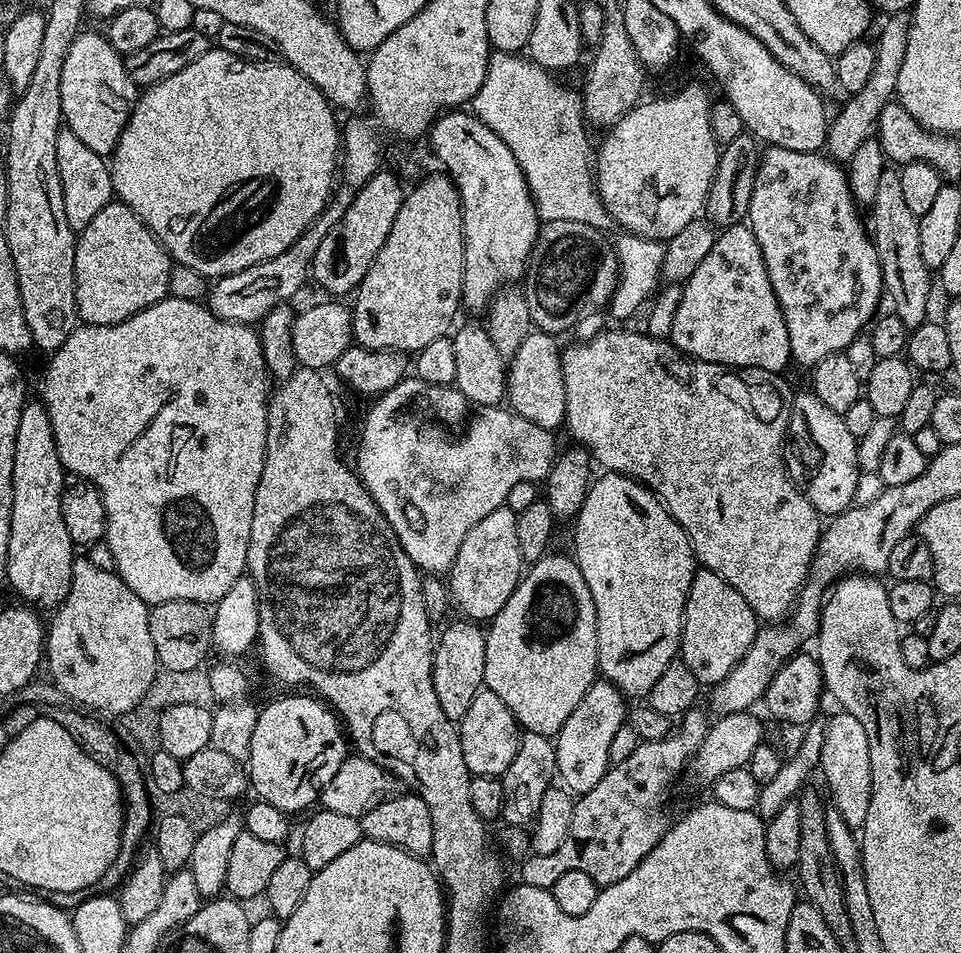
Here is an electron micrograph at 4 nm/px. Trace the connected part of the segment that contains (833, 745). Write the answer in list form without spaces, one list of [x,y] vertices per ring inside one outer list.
[[[836,710],[833,716],[827,717],[826,738],[822,738],[822,758],[820,759],[819,775],[824,775],[828,783],[828,792],[832,795],[832,804],[840,815],[840,820],[848,828],[863,829],[866,814],[870,810],[872,793],[874,791],[874,773],[870,770],[870,738],[866,738],[866,730],[862,722],[854,718],[854,714],[843,710]]]

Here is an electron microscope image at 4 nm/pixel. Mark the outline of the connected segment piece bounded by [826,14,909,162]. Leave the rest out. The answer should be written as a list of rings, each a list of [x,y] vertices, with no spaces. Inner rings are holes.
[[[892,14],[880,28],[880,37],[874,40],[873,72],[866,84],[847,97],[848,101],[840,108],[840,113],[831,117],[828,125],[826,152],[837,162],[846,162],[854,158],[854,150],[866,142],[877,127],[882,111],[895,97],[898,86],[898,73],[902,70],[902,58],[906,58],[906,38],[908,37],[909,17],[904,14]]]

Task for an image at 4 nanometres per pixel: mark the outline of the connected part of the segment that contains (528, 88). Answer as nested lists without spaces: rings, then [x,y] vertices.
[[[493,51],[488,58],[486,78],[470,102],[471,111],[487,128],[494,130],[494,134],[498,134],[506,146],[510,146],[510,154],[514,154],[526,178],[532,200],[536,203],[536,214],[541,221],[586,222],[586,226],[607,229],[610,217],[600,200],[598,184],[594,179],[594,152],[588,149],[589,129],[586,127],[581,97],[577,93],[575,96],[566,85],[559,84],[549,69],[541,68],[531,58],[524,58],[514,52]]]

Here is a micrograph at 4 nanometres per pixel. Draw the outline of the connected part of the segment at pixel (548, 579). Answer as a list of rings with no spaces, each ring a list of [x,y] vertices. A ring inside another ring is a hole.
[[[545,554],[521,575],[514,594],[510,594],[510,602],[487,625],[484,671],[484,687],[510,706],[521,729],[549,738],[555,738],[566,726],[574,706],[582,702],[586,690],[598,679],[598,634],[590,586],[586,586],[586,578],[582,578],[582,570],[571,555],[552,555]]]

